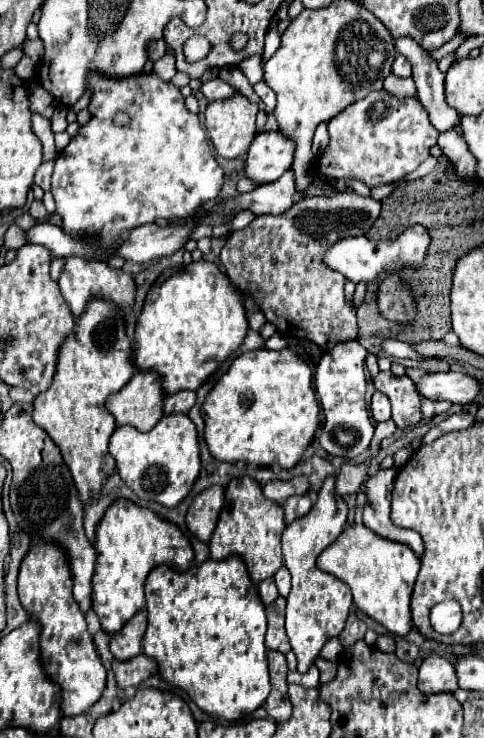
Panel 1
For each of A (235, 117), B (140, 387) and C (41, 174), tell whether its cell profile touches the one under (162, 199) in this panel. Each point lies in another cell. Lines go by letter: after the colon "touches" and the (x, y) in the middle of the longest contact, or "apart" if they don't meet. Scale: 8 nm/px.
A: touches (208, 137)
B: apart
C: touches (51, 174)

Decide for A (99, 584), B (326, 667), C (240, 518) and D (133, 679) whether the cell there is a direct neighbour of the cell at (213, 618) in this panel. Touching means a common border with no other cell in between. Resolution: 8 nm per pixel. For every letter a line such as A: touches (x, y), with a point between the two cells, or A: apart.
A: touches (153, 568)
B: apart
C: touches (243, 563)
D: touches (153, 659)

